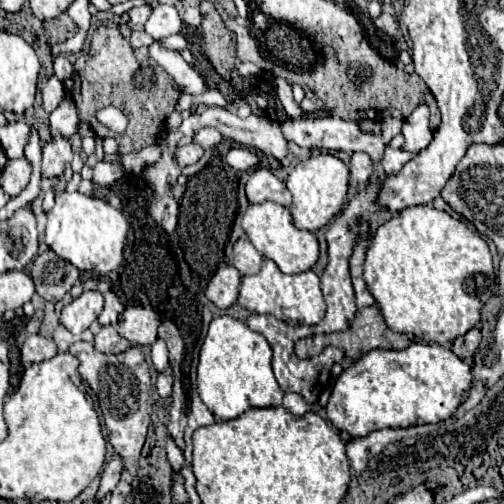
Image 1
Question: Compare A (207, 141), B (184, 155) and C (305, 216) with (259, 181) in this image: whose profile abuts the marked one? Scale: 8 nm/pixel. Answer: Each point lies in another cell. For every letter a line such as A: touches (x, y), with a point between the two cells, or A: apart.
A: apart
B: apart
C: touches (289, 191)

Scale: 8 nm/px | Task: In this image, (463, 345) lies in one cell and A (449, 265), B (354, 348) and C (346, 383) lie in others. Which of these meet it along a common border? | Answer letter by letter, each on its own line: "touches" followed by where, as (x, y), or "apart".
A: touches (465, 333)
B: apart
C: touches (459, 356)

